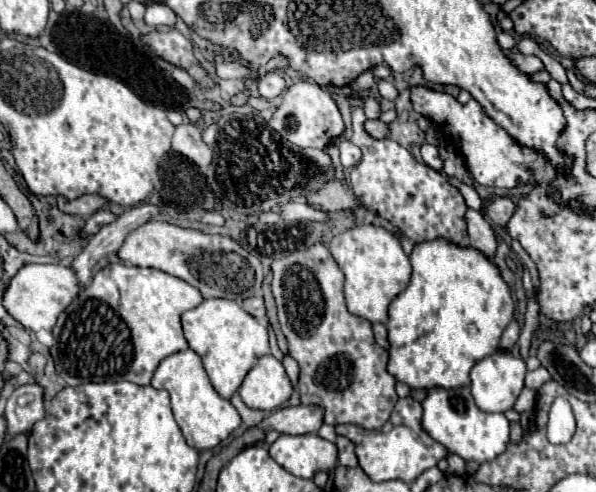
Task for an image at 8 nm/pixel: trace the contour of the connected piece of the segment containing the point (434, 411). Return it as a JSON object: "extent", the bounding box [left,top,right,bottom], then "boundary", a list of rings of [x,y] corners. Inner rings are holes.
{"extent":[423,388,509,464],"boundary":[[[469,388],[429,390],[427,398],[423,400],[423,430],[433,440],[443,444],[449,452],[461,456],[465,462],[473,460],[477,464],[501,456],[509,444],[509,420],[505,418],[505,414],[481,412],[475,406]]]}

